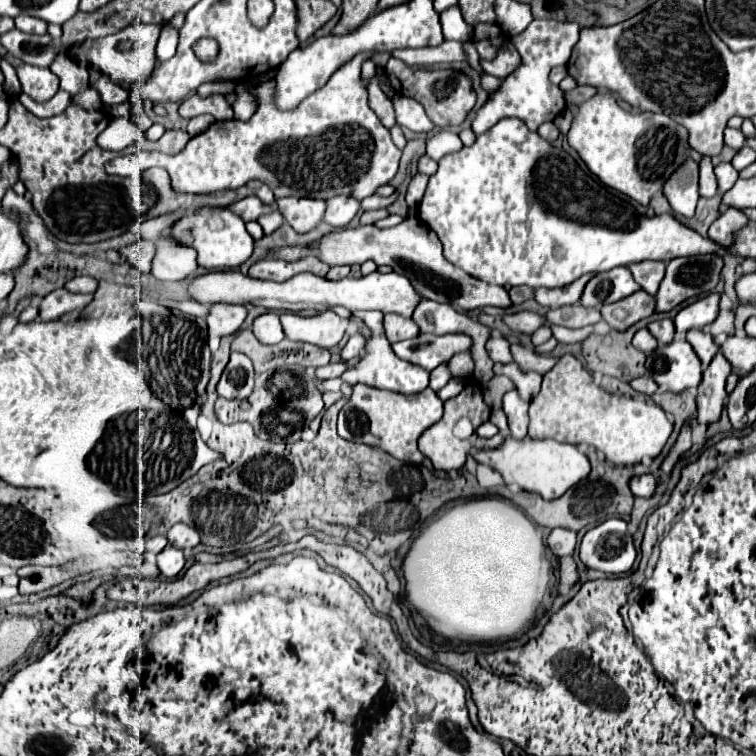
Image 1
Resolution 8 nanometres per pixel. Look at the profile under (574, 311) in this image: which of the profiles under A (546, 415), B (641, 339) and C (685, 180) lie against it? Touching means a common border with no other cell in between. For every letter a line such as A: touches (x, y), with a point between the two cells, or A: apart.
A: apart
B: apart
C: apart

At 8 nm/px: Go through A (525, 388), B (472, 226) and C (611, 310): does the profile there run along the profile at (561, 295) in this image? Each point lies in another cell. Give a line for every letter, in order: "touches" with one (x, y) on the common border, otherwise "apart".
A: apart
B: touches (566, 285)
C: apart

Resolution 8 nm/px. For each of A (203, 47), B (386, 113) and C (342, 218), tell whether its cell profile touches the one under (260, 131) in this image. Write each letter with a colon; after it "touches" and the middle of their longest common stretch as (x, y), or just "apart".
A: apart
B: touches (374, 111)
C: touches (342, 194)

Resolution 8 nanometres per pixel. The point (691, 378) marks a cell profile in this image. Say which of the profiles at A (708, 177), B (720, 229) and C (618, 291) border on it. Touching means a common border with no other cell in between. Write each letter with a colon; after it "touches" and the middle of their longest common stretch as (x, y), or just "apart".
A: apart
B: apart
C: apart

